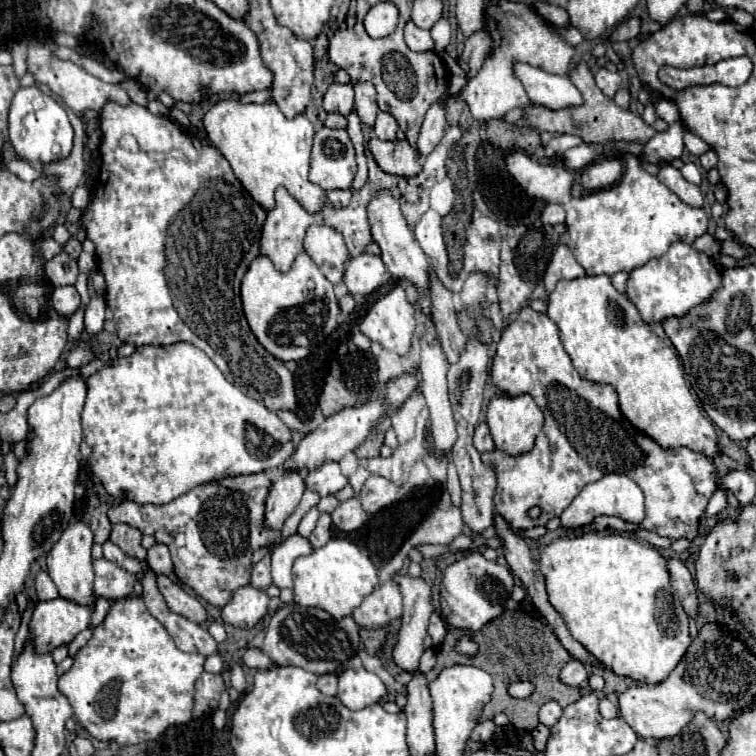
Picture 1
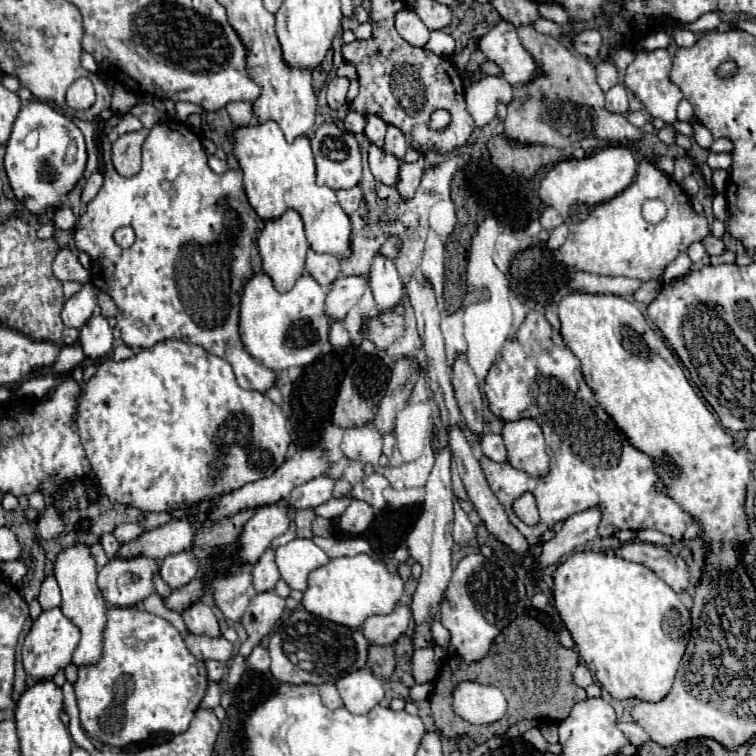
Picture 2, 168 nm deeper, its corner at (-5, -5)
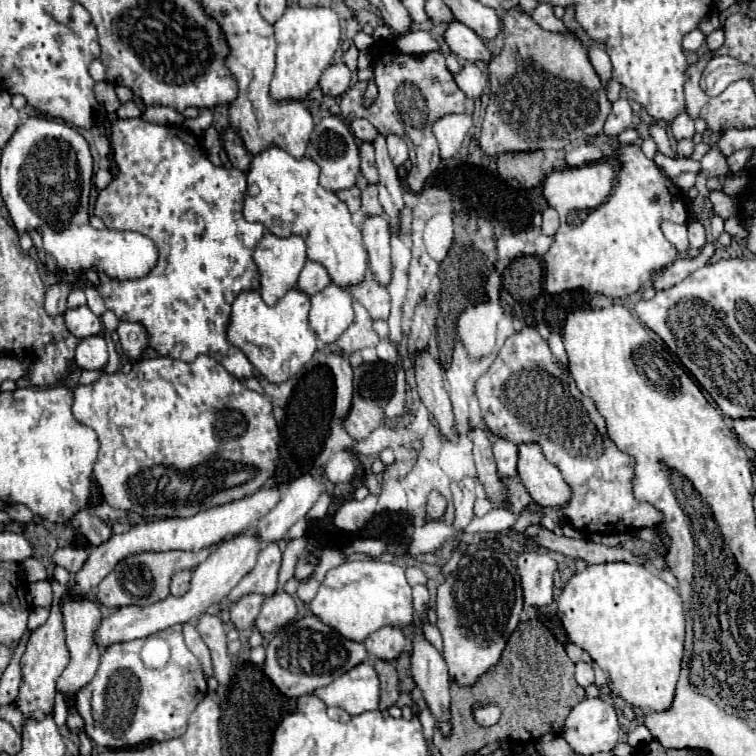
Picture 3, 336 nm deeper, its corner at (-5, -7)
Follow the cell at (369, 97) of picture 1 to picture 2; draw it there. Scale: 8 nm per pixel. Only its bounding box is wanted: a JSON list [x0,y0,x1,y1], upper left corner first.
[364,115,386,147]

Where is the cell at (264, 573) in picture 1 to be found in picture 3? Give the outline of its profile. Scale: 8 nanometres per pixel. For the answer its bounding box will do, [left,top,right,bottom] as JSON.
[226,543,282,605]

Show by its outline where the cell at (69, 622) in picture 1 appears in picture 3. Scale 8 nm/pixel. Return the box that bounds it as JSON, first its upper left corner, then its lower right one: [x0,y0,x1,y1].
[12,589,68,717]

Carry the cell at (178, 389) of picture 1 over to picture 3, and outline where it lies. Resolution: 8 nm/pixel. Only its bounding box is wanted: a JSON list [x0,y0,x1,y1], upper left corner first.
[72,355,280,519]

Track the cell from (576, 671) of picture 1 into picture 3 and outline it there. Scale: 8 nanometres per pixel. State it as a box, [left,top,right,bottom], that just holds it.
[576,661,594,687]

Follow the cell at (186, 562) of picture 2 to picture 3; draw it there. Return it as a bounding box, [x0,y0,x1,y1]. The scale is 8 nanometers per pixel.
[170,571,190,597]

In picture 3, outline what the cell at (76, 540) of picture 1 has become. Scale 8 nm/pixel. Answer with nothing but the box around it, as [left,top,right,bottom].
[56,599,102,733]

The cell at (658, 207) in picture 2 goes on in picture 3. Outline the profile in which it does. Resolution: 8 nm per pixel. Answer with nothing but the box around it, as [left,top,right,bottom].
[662,221,688,251]

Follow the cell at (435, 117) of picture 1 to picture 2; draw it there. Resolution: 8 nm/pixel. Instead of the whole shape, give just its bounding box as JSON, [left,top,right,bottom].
[396,153,426,199]

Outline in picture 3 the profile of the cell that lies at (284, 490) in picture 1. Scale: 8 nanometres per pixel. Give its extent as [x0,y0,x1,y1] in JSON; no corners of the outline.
[96,533,264,649]

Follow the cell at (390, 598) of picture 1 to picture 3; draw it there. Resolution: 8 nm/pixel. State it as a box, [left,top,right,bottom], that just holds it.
[364,627,406,661]

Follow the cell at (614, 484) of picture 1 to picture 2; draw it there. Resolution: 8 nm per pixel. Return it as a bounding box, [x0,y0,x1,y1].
[536,507,602,567]

